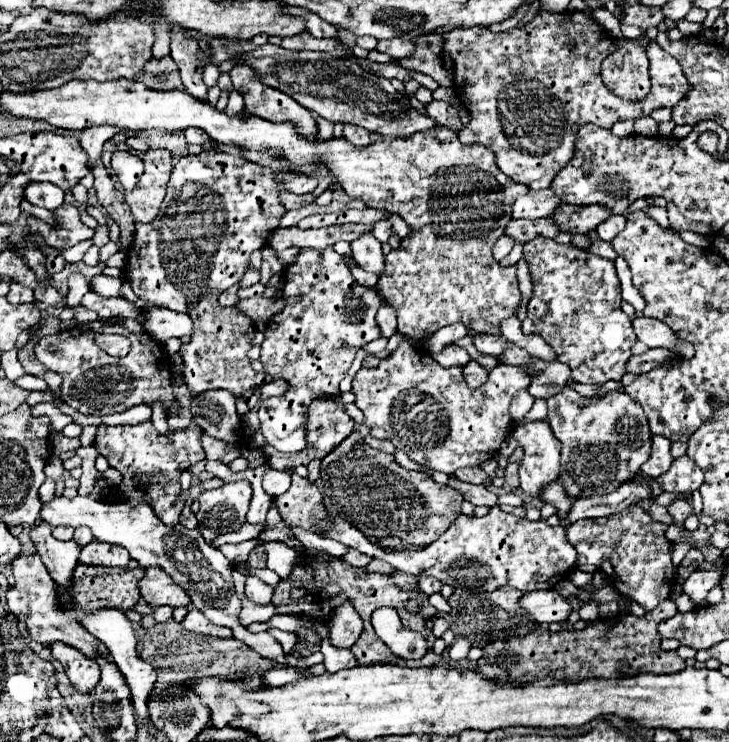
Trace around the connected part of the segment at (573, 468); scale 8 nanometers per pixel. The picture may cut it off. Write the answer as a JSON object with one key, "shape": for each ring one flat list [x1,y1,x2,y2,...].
{"shape":[[570,386,548,398,548,422,562,442,560,478,572,498,602,496,632,480,650,458,652,432,642,406,626,392,614,390,604,398,582,398]]}

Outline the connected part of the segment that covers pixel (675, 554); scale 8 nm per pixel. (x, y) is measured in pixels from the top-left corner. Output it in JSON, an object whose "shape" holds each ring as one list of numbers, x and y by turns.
{"shape":[[688,542,674,544,674,548,672,548,672,564,674,564,674,568,678,568,678,566,680,566,682,558,684,558,684,554,686,554,690,548,692,548,692,546,690,546]]}

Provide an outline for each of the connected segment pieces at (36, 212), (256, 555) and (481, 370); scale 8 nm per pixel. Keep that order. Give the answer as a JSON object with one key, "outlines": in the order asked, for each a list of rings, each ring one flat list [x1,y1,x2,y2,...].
{"outlines":[[[26,199,21,202,21,208,28,214,33,214,35,217,47,222,52,226,56,226,58,224,54,213,45,208,40,208,30,204]],[[257,546,250,553,250,558,248,558,247,563,254,568,266,568,266,551,262,546]],[[470,360,466,366,464,366,464,380,468,386,476,388,476,386,482,386,486,380,488,380,488,370,484,366,480,366,476,360]]]}

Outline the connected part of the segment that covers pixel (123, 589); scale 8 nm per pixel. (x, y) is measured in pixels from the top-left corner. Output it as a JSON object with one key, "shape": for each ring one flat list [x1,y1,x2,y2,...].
{"shape":[[78,564,72,572,72,594,70,604,80,610,102,610,102,608,116,608,122,612,128,612,134,608,134,604,140,598,138,582,142,578,142,568,106,568,106,566,86,566]]}

